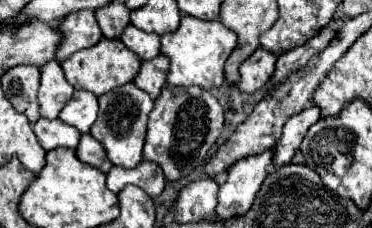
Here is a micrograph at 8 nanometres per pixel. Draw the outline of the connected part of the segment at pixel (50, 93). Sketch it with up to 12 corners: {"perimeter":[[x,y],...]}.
{"perimeter":[[57,60],[41,66],[39,106],[57,118],[75,88]]}

